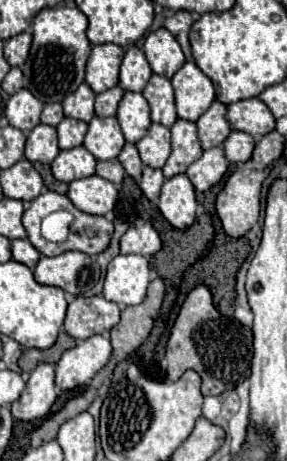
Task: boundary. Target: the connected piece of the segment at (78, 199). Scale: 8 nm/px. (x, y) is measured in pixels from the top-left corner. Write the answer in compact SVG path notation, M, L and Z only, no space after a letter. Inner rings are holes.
M90 175L84 179L76 179L70 183L68 197L80 211L92 213L92 215L106 215L114 209L118 199L118 189L114 183Z

